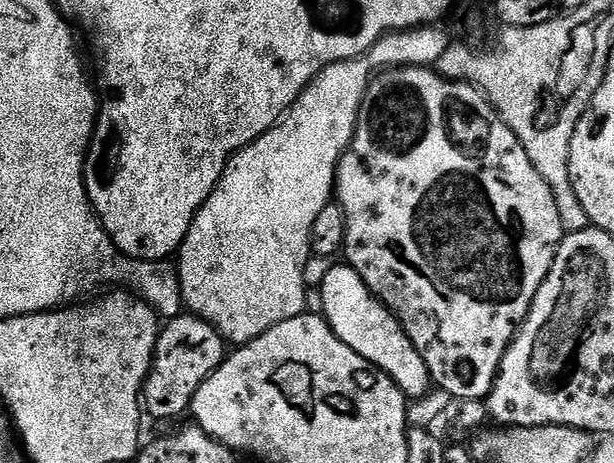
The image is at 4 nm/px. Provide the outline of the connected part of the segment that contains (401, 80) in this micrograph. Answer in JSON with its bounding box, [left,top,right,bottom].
[335,66,563,399]

